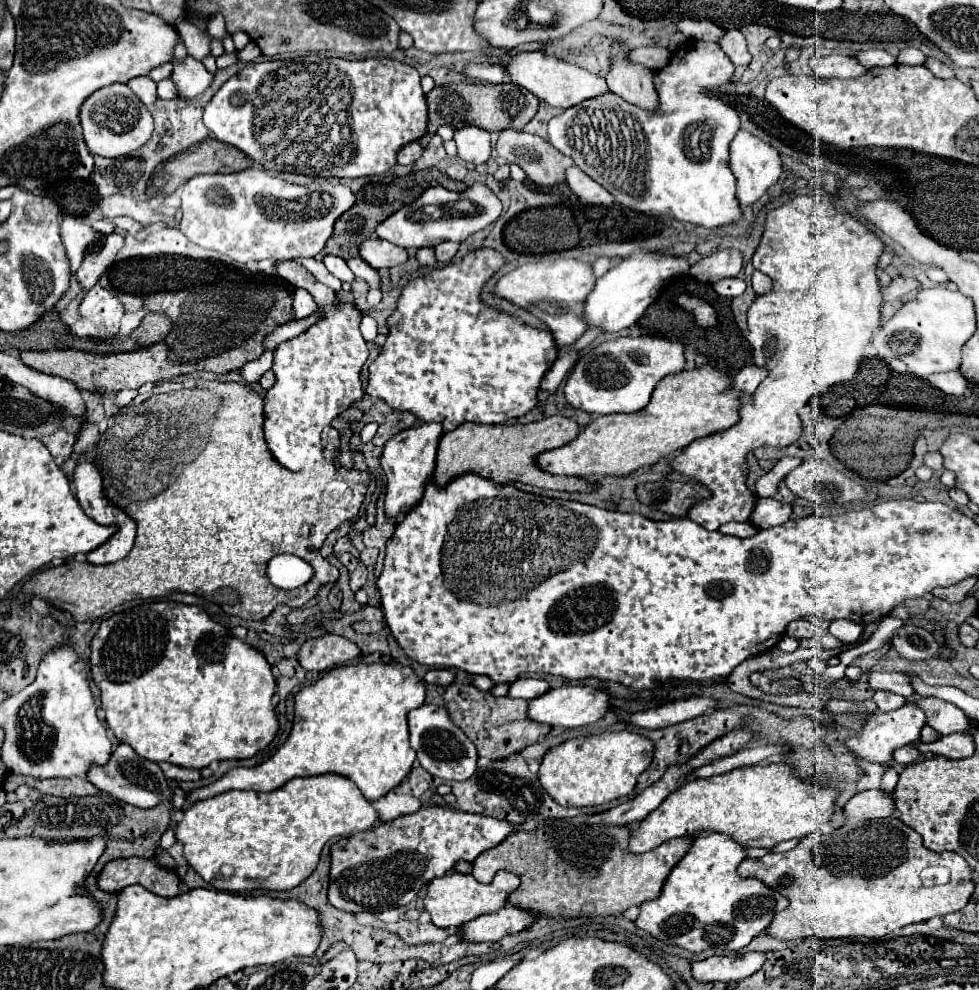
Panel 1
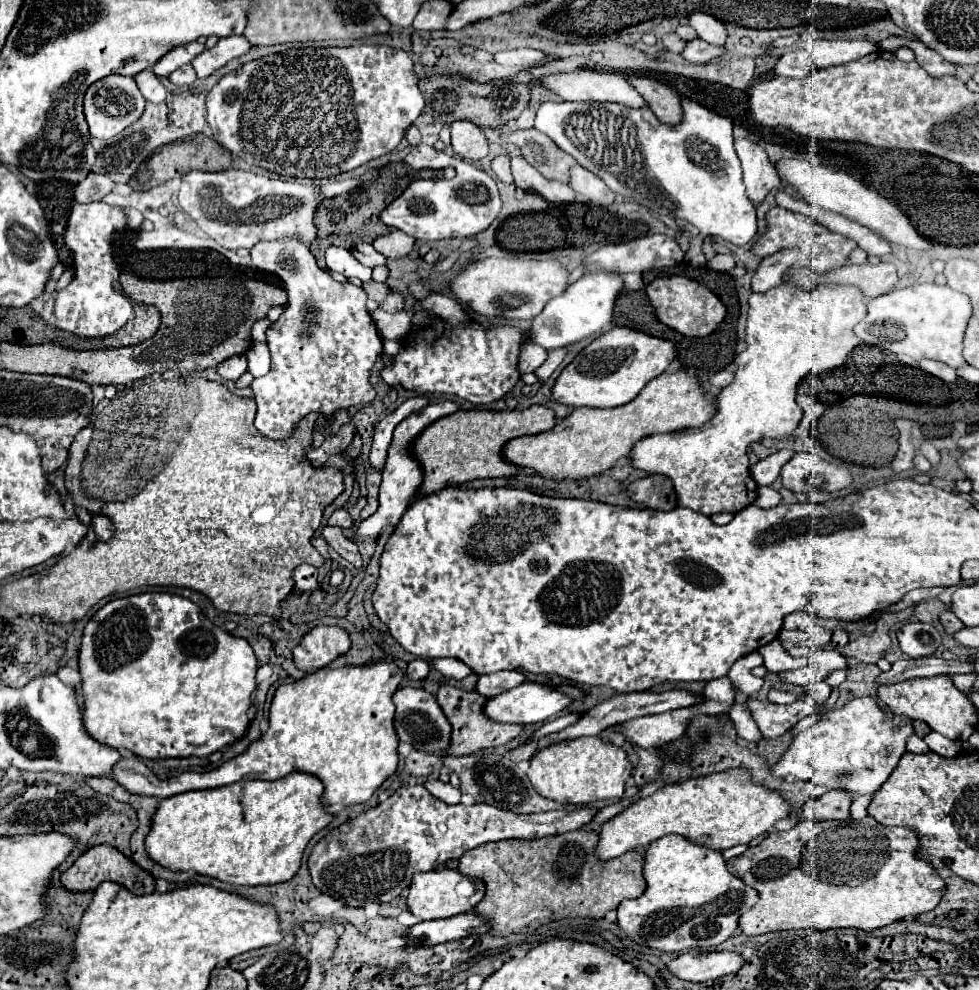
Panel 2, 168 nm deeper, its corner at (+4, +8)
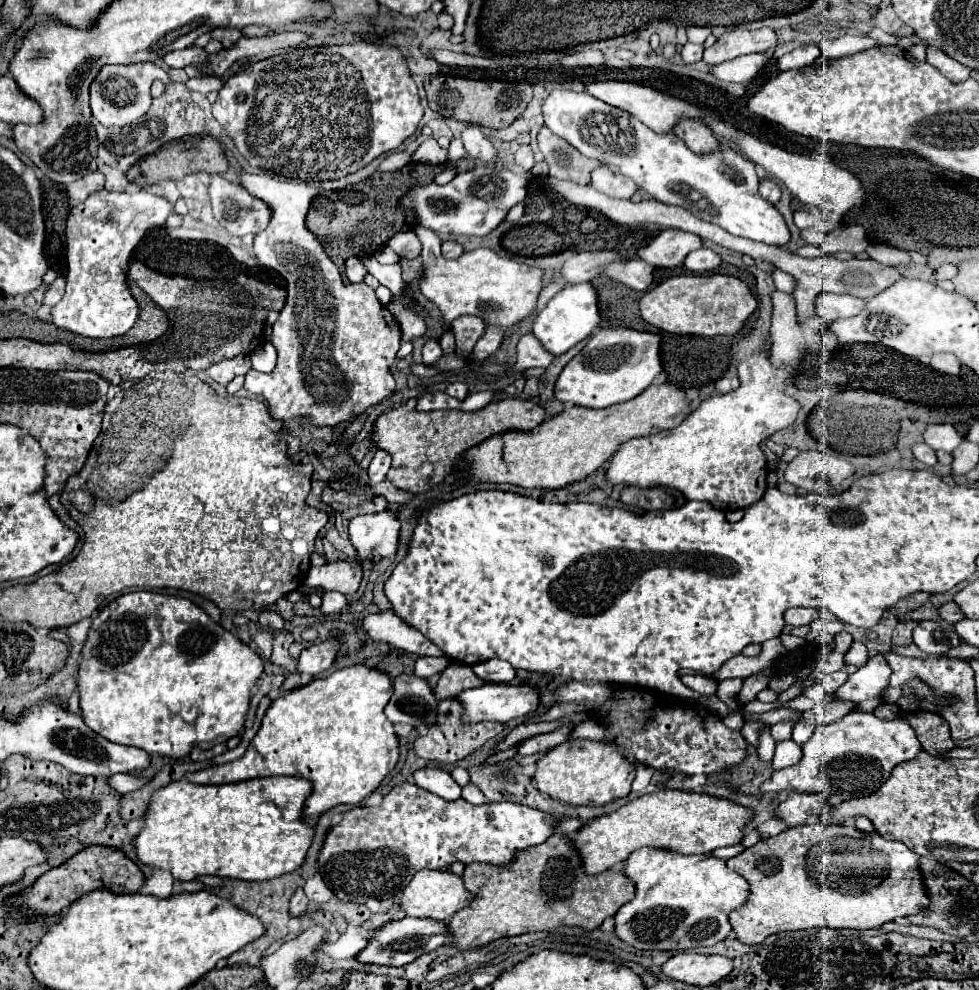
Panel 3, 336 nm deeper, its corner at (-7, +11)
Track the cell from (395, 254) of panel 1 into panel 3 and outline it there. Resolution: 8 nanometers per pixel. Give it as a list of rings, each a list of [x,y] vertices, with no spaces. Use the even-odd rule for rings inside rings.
[[[398,232],[390,238],[388,246],[400,256],[400,258],[418,258],[420,256],[420,240],[414,232]]]

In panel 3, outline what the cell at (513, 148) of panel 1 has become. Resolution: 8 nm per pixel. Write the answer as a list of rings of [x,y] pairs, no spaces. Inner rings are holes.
[[[546,126],[538,132],[538,146],[550,168],[548,174],[558,180],[568,180],[584,186],[590,182],[590,170],[600,166],[596,160],[582,156],[566,140],[552,134]]]

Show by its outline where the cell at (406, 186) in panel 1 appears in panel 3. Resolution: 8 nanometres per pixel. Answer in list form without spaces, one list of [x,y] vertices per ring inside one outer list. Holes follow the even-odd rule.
[[[410,162],[396,172],[386,172],[386,174],[376,172],[374,176],[358,184],[352,184],[344,190],[324,192],[318,198],[314,198],[314,204],[306,216],[308,230],[318,236],[320,244],[324,246],[324,252],[338,266],[346,284],[348,278],[344,274],[344,262],[350,256],[370,256],[378,252],[396,232],[404,230],[406,226],[410,228],[414,224],[414,216],[400,206],[400,198],[414,184],[430,184],[436,174],[438,174],[436,166]]]

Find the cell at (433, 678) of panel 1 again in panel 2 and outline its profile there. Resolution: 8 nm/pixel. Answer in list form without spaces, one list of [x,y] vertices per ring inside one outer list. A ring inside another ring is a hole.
[[[415,659],[407,665],[407,677],[413,679],[413,681],[419,681],[419,679],[425,679],[429,673],[429,663],[423,661],[423,659]]]

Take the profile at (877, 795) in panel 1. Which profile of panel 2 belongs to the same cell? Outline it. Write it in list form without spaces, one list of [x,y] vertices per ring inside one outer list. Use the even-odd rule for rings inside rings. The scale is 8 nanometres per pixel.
[[[835,789],[835,791],[827,791],[817,799],[809,799],[803,807],[801,807],[801,817],[805,821],[829,821],[829,819],[849,819],[849,807],[851,807],[851,795]]]

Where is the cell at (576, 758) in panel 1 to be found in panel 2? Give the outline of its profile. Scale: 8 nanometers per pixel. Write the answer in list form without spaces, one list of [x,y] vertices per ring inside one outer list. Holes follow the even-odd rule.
[[[579,737],[553,743],[537,751],[531,757],[527,777],[535,791],[547,799],[557,803],[587,805],[601,799],[621,799],[631,769],[633,765],[621,747],[601,741],[601,737]]]

